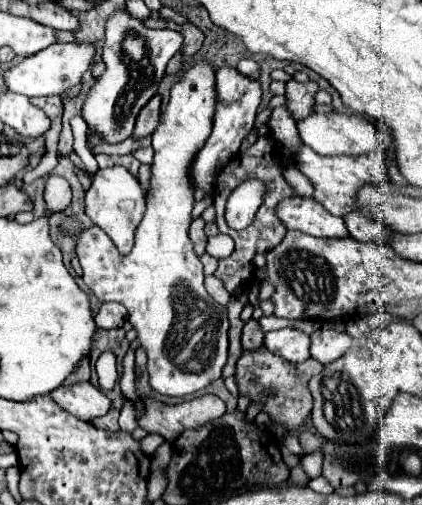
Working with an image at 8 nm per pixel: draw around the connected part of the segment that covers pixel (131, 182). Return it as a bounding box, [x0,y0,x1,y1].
[85,167,145,255]

